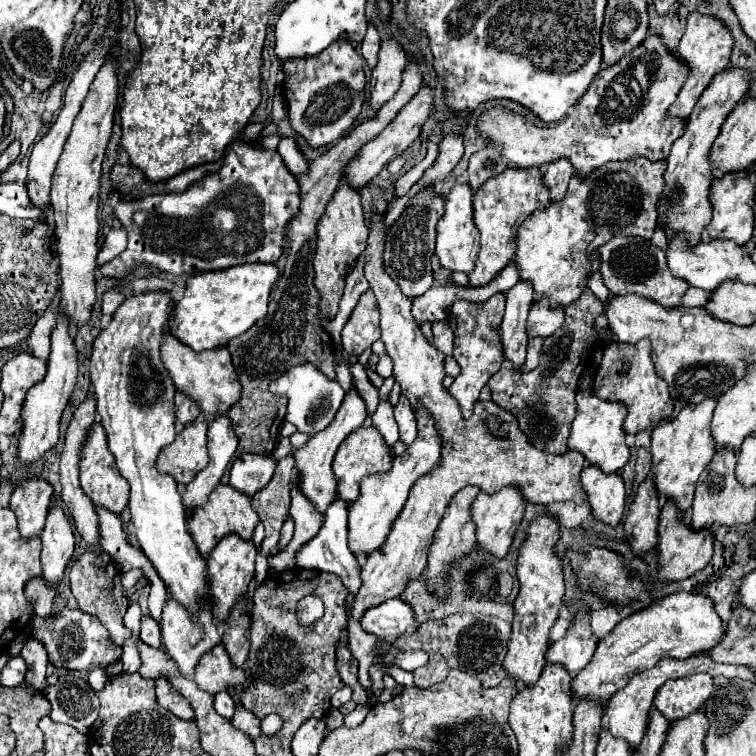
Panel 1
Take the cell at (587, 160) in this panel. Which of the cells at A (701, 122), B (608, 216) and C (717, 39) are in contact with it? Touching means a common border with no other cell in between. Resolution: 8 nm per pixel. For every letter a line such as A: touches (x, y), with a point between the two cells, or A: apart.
A: touches (677, 138)
B: touches (620, 160)
C: touches (681, 88)

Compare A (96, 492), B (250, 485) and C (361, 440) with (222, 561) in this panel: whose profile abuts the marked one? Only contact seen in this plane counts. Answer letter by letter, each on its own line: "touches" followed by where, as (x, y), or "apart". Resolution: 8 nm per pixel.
A: apart
B: apart
C: apart

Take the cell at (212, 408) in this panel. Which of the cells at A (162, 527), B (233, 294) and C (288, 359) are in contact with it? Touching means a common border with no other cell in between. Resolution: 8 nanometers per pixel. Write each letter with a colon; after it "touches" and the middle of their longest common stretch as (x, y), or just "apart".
A: touches (162, 359)
B: touches (189, 346)
C: touches (236, 376)

